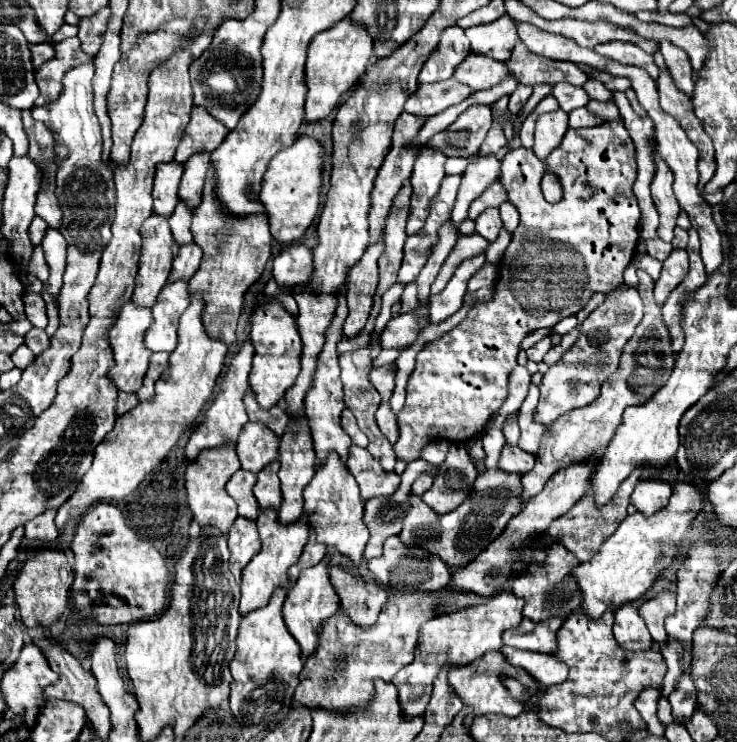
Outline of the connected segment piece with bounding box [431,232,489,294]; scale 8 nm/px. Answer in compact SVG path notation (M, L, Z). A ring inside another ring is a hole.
M477 232L467 234L467 236L465 236L465 234L461 234L461 236L459 236L459 240L457 240L457 244L453 246L453 250L451 250L449 258L447 258L447 260L445 260L445 264L441 266L439 276L435 278L435 282L431 285L431 292L433 294L439 294L439 292L447 286L447 282L451 280L453 272L457 270L457 266L459 266L465 258L471 258L471 256L477 256L477 254L485 252L485 250L487 250L487 246L489 246L489 242L487 242L481 234L477 234Z

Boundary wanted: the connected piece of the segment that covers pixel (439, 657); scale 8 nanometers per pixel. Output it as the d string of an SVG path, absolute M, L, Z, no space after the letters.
M501 590L499 594L491 596L485 604L475 604L451 614L443 614L439 618L427 620L421 626L421 636L417 644L417 656L411 664L401 668L395 678L391 680L399 690L399 702L407 718L421 716L425 712L425 706L431 696L433 680L437 678L437 672L445 668L449 662L451 666L463 666L477 658L481 658L489 650L501 650L503 648L503 632L517 628L523 620L523 606L525 600L517 598L511 590Z

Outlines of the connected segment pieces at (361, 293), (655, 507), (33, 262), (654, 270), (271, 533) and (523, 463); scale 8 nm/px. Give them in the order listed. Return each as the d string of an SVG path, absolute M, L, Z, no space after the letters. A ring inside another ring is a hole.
M383 242L369 246L361 256L361 260L351 268L349 290L347 290L349 316L343 326L347 338L355 338L363 330L369 318L375 288L377 288L377 260L381 252L383 252Z
M641 480L635 486L635 492L631 494L631 504L643 512L643 514L655 514L659 512L671 498L671 484L667 480Z
M37 246L37 248L33 250L27 272L33 274L35 278L39 278L41 282L45 282L45 280L49 278L49 266L47 266L47 262L45 262L45 258L43 258L43 248L41 248L41 246Z
M645 254L645 256L639 256L639 258L635 258L635 262L633 262L637 268L643 268L653 280L657 280L659 278L659 272L661 272L661 262L659 260L655 260L655 258L651 258L649 254Z
M267 508L267 510L261 510L259 518L257 518L257 528L259 528L259 534L261 534L261 542L263 542L263 548L257 556L253 556L253 560L247 564L247 568L243 570L243 578L241 578L241 606L239 606L239 612L251 612L255 608L263 608L271 594L275 592L275 588L291 588L289 584L289 576L287 576L287 570L299 560L301 552L303 552L303 546L307 544L307 538L309 538L309 520L307 516L299 516L297 522L293 524L281 524L279 518L277 518L277 508Z
M511 444L503 446L501 456L499 456L499 468L501 470L527 474L529 468L533 468L533 464L535 464L535 456L533 454L521 450L519 446L511 446Z

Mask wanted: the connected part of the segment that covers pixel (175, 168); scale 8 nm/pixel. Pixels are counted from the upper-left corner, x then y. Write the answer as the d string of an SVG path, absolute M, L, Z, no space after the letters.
M167 162L157 166L155 174L155 186L153 186L153 200L155 200L155 214L159 216L171 216L179 196L177 196L177 186L179 180L185 172L185 166L179 162Z

